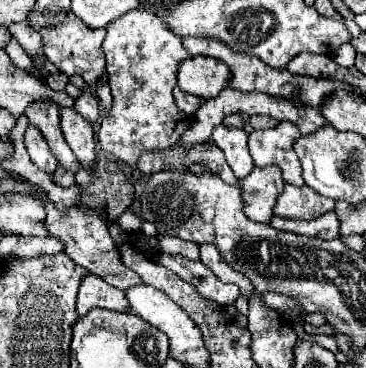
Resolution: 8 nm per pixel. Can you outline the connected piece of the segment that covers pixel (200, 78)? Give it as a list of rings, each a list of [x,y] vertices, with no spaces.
[[[191,57],[179,65],[177,85],[201,99],[211,99],[227,89],[231,83],[231,69],[213,57]]]

